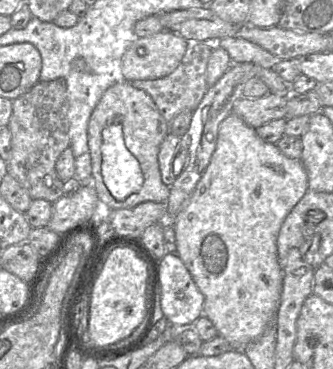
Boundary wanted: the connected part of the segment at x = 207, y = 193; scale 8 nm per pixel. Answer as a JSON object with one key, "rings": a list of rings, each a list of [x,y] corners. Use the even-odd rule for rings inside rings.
{"rings":[[[232,112],[220,124],[216,149],[189,201],[184,209],[171,220],[175,231],[176,254],[183,261],[197,287],[204,295],[203,315],[213,322],[219,336],[224,337],[232,349],[243,349],[248,343],[259,338],[271,324],[275,324],[283,284],[283,270],[278,260],[277,238],[285,218],[308,189],[308,174],[301,159],[291,159],[285,156],[276,144],[263,141],[256,133],[256,129],[246,124],[242,118]]]}

